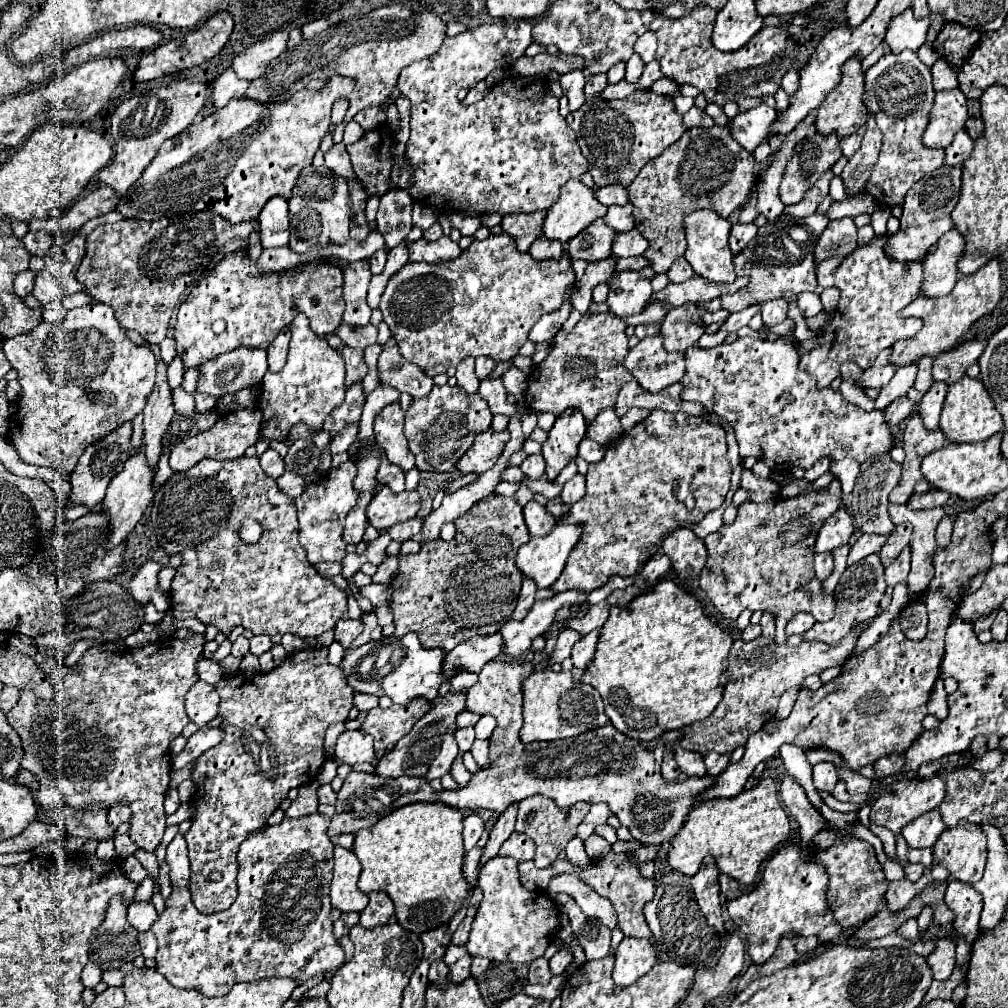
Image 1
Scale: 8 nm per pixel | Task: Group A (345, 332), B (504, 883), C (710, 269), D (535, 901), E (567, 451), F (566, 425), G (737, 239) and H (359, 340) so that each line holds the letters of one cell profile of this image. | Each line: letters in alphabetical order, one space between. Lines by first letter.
A H
B D
C
E F
G

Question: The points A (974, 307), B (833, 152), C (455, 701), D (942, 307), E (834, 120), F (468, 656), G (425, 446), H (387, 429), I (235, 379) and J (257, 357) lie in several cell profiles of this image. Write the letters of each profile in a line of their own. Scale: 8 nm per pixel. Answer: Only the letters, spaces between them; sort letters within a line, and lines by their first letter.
A D
B
C
E
F
G
H
I J

